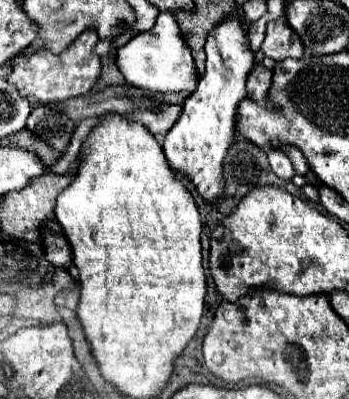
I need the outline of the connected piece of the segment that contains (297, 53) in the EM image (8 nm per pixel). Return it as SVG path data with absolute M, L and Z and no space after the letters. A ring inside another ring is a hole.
M284 17L270 21L266 25L266 37L262 43L262 53L274 61L282 59L300 59L304 55L304 47L300 45L300 39L284 25Z

